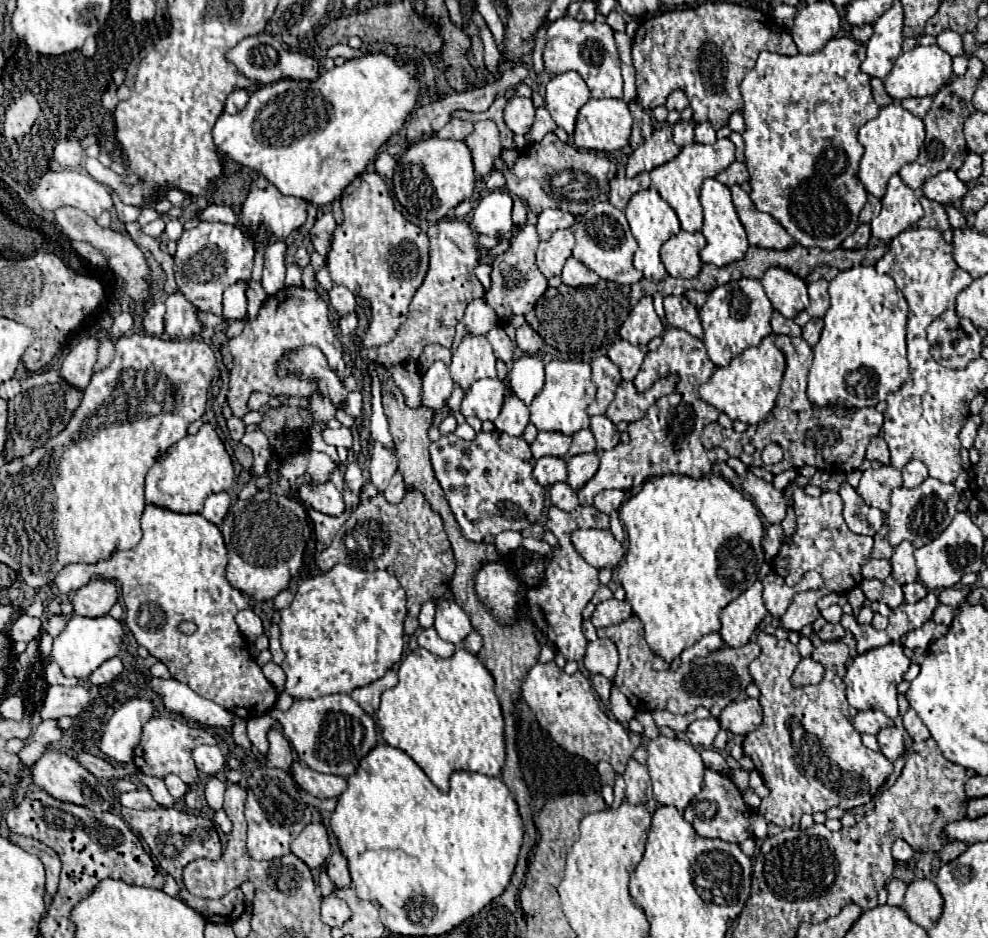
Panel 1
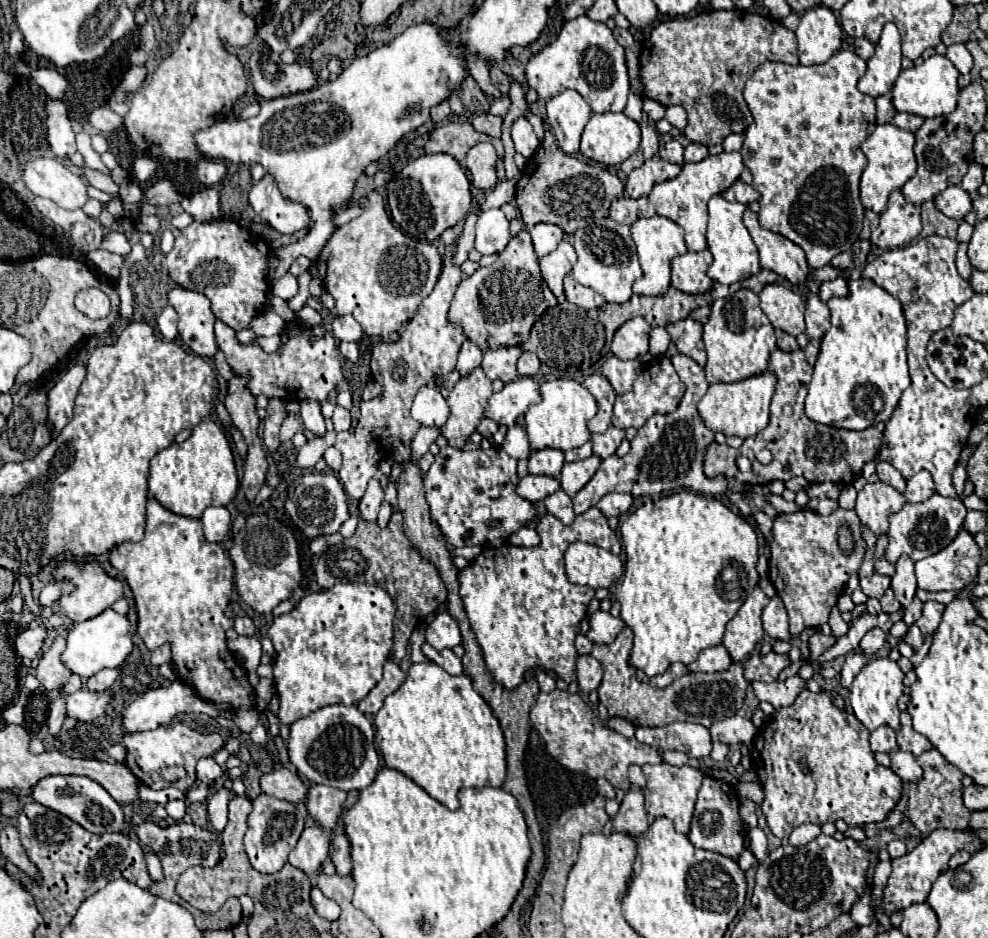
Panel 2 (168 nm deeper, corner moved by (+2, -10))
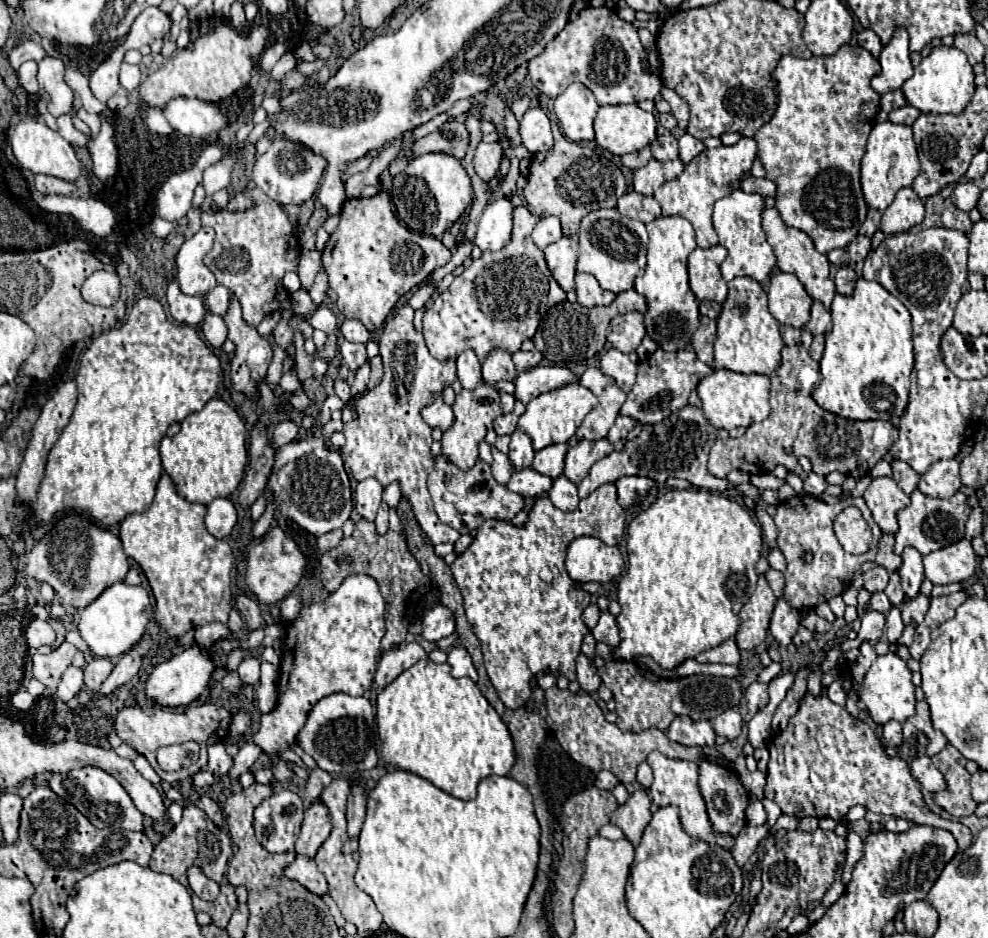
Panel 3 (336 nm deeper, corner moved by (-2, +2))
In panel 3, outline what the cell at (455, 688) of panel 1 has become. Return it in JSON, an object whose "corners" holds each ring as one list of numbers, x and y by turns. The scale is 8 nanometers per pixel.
{"corners":[[425,659,411,669,405,669,393,683,377,693,375,707,383,761,395,769,403,769,431,781,435,787,457,799,475,799,481,779,489,775,509,775,515,763,513,739,507,725,471,679,457,679,451,675,449,663,437,665,431,659]]}

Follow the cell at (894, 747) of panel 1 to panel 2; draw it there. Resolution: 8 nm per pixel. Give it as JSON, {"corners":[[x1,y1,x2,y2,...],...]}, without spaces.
{"corners":[[895,749,889,753,891,757,891,769,903,779,903,781,917,781,921,779,921,767,917,765,913,753,905,753,901,749]]}

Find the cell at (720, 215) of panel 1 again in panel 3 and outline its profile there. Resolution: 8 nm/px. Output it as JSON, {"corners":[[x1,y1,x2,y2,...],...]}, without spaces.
{"corners":[[741,189,733,191,731,195,719,199,715,203,715,213,713,213,713,225,719,235,719,245,723,245,729,255,721,263,721,273,725,281,731,281,737,275,747,275,759,283,767,281,773,267,777,265,777,257,767,243,763,225,761,225,761,213,765,211,765,199,757,193,745,193]]}

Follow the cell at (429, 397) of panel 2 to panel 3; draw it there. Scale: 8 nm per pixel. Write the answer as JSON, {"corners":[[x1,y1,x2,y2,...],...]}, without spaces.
{"corners":[[441,395,435,397,435,401,431,405,427,405,421,415,431,429,441,429,441,431,447,431,455,421,451,407,443,401]]}

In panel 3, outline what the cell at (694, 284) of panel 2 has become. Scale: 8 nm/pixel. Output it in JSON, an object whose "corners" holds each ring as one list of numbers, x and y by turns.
{"corners":[[715,245,711,249,697,247,689,255,689,281,699,301,723,303,727,299,727,283,719,271,725,257,727,253,723,245]]}

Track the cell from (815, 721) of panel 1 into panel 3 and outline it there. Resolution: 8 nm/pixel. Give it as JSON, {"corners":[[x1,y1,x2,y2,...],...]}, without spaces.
{"corners":[[807,693,797,715,789,719,787,729,773,735,767,749,771,759,765,797,775,801,787,815,797,819,831,817,839,821,853,805,865,805,869,811,887,817,901,817,919,825,947,829,957,839,961,851,971,845,969,827,959,821,943,819,927,807,921,785,911,775,909,763,901,757,889,759,873,729,861,719,853,721,845,707,831,703,825,693,821,699]]}

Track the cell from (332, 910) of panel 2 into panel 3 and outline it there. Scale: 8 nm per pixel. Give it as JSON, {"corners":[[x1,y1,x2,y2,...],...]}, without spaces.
{"corners":[[297,855,295,861,285,867,285,877,301,883,305,889,309,889,315,895,327,893,327,881,311,857]]}

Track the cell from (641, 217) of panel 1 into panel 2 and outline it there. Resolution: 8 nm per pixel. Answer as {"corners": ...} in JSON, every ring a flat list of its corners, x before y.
{"corners":[[653,215,653,217,639,217,631,225,631,235,637,245,637,253,639,253,639,261,641,261,641,269,643,269,643,277,633,283,633,293,663,295,669,289,669,281,671,281,671,275,669,275,671,259,675,255,683,255,687,251,685,239,683,239,683,229,667,217]]}

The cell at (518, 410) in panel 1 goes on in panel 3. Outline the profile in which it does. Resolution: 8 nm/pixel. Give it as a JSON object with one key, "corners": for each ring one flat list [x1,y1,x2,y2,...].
{"corners":[[515,431,511,435,511,445,509,445,509,453,507,453,513,471,521,471,521,469,531,467,533,455,535,455,535,451,531,447,529,437,525,433,521,433,521,431]]}

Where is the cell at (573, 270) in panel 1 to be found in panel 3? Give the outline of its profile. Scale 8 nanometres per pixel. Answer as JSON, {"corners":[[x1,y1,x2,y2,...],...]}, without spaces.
{"corners":[[577,273,575,277,575,283,577,283,577,301,579,305,583,307,597,307,597,305,609,305,615,295,611,291,605,291,599,287,597,279,593,275,587,275,587,273]]}

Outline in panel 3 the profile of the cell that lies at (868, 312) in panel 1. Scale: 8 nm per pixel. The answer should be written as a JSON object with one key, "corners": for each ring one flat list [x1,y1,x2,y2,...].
{"corners":[[857,279,853,295,835,295,831,305,833,329,825,335,825,353,821,359,821,383,813,391,819,407,853,421,901,417,909,401,909,375,913,369,913,331,911,315,905,305,875,281]]}

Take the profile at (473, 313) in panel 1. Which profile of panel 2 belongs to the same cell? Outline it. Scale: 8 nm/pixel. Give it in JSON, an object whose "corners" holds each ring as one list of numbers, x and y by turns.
{"corners":[[465,341,461,345,461,351,459,351,459,361,457,361,457,369,461,375,467,375,471,373,475,367,481,365,481,355,483,351,477,349,477,345,473,345,473,341]]}

